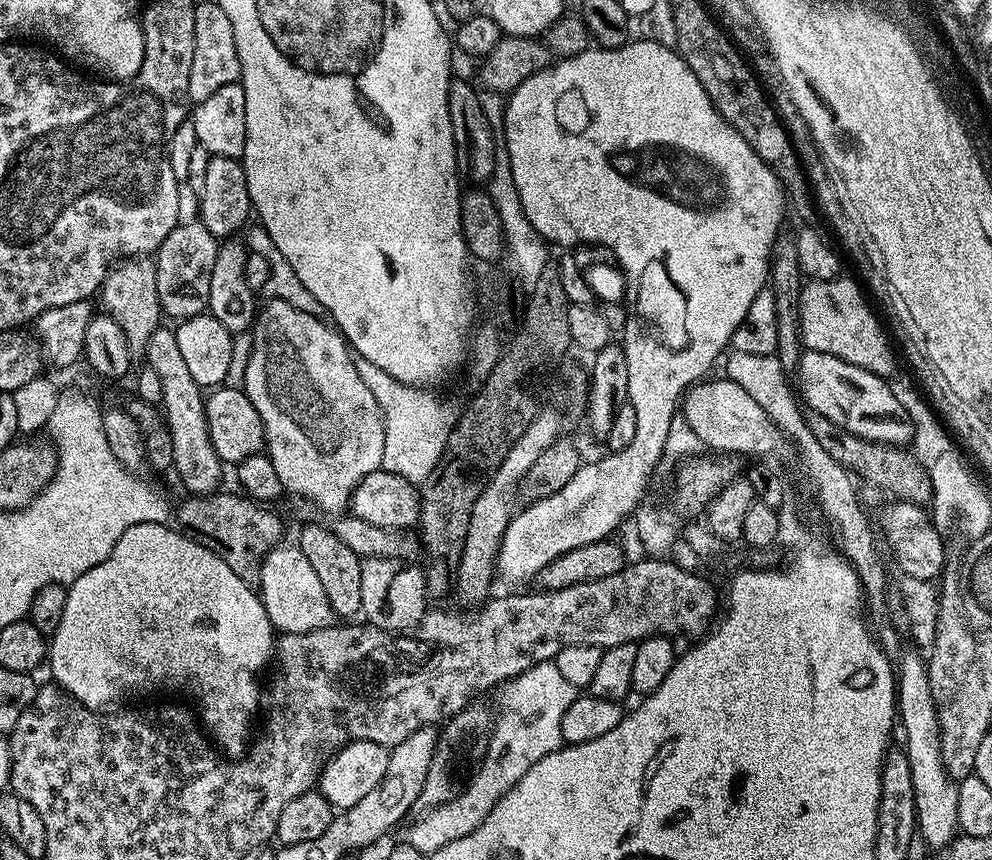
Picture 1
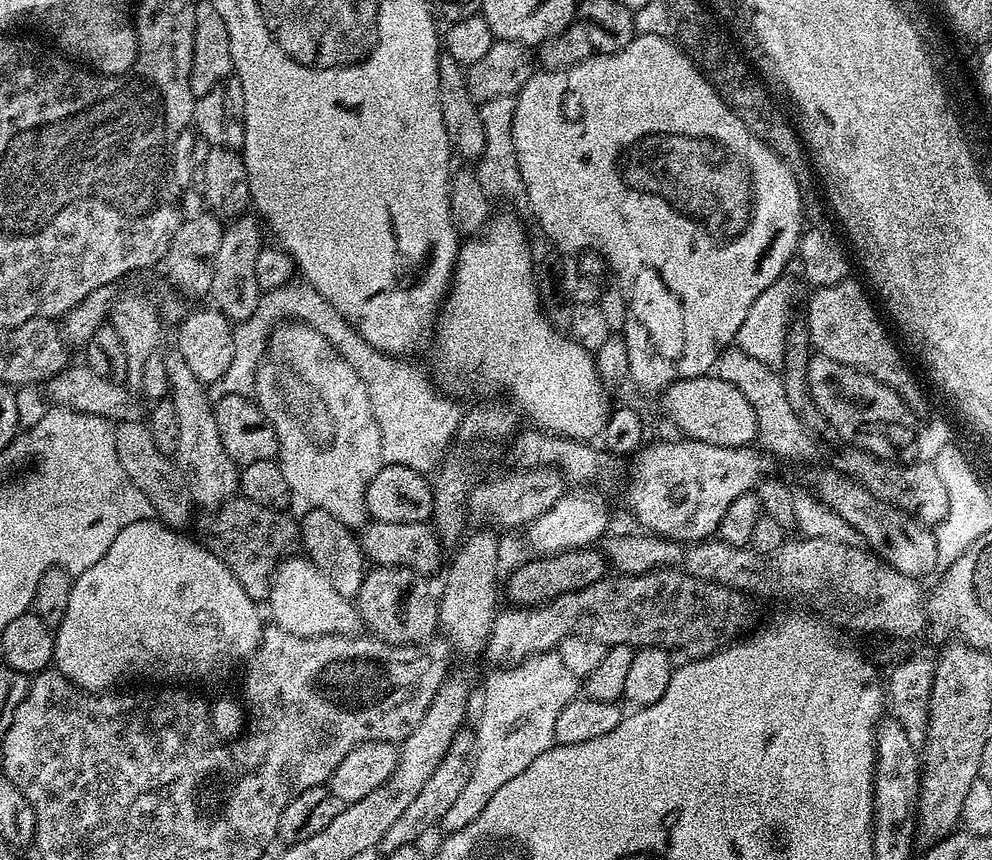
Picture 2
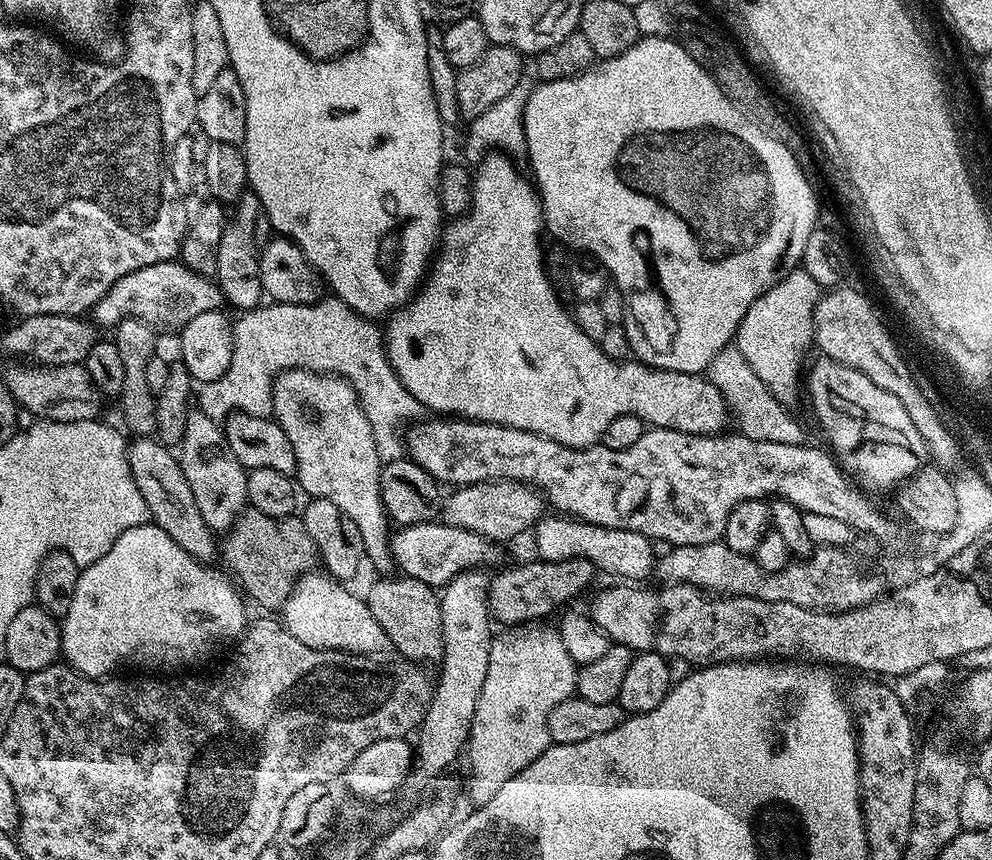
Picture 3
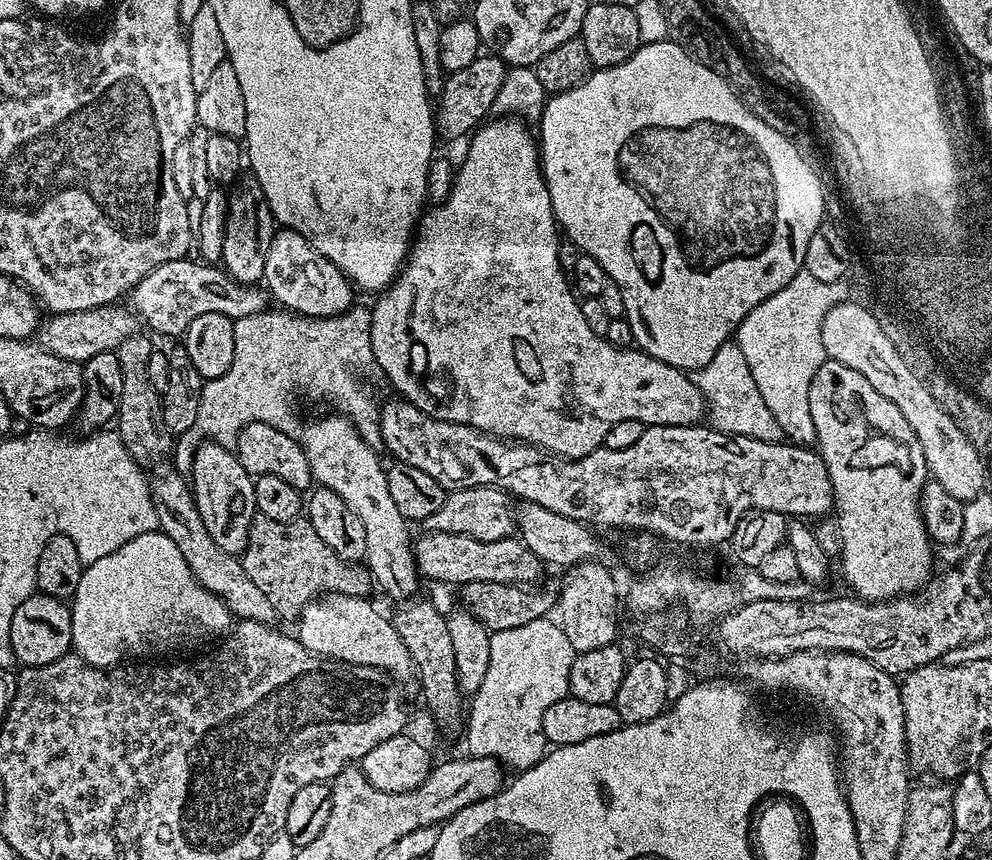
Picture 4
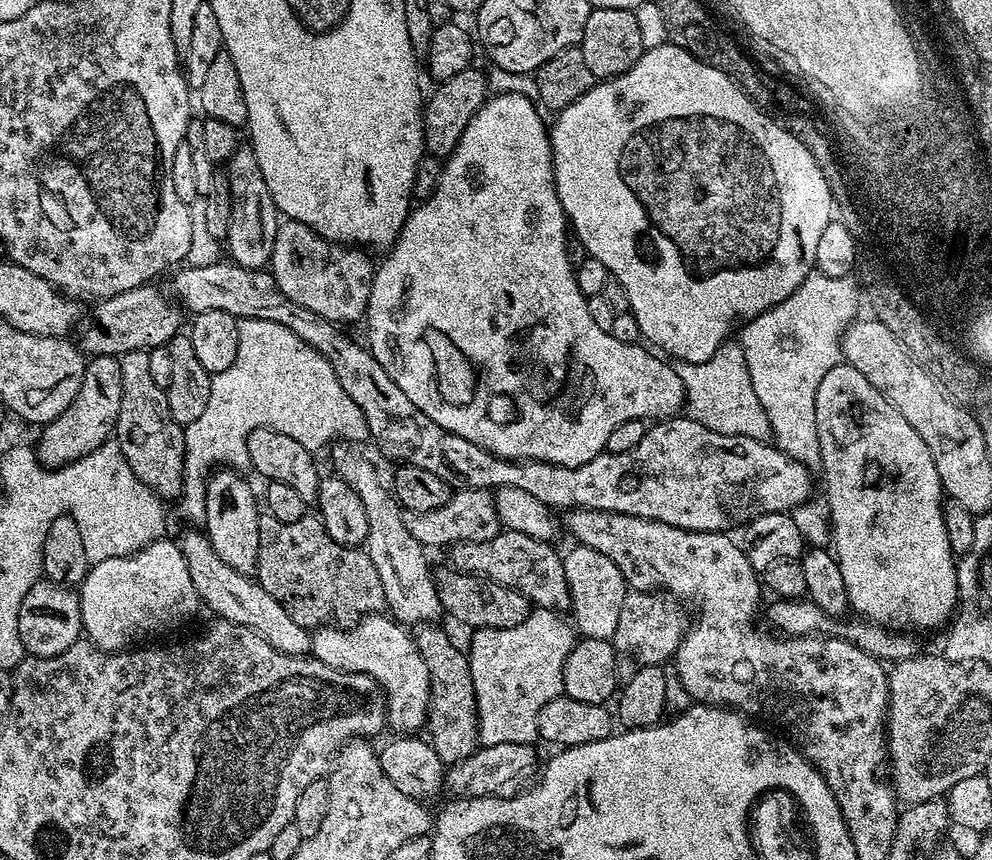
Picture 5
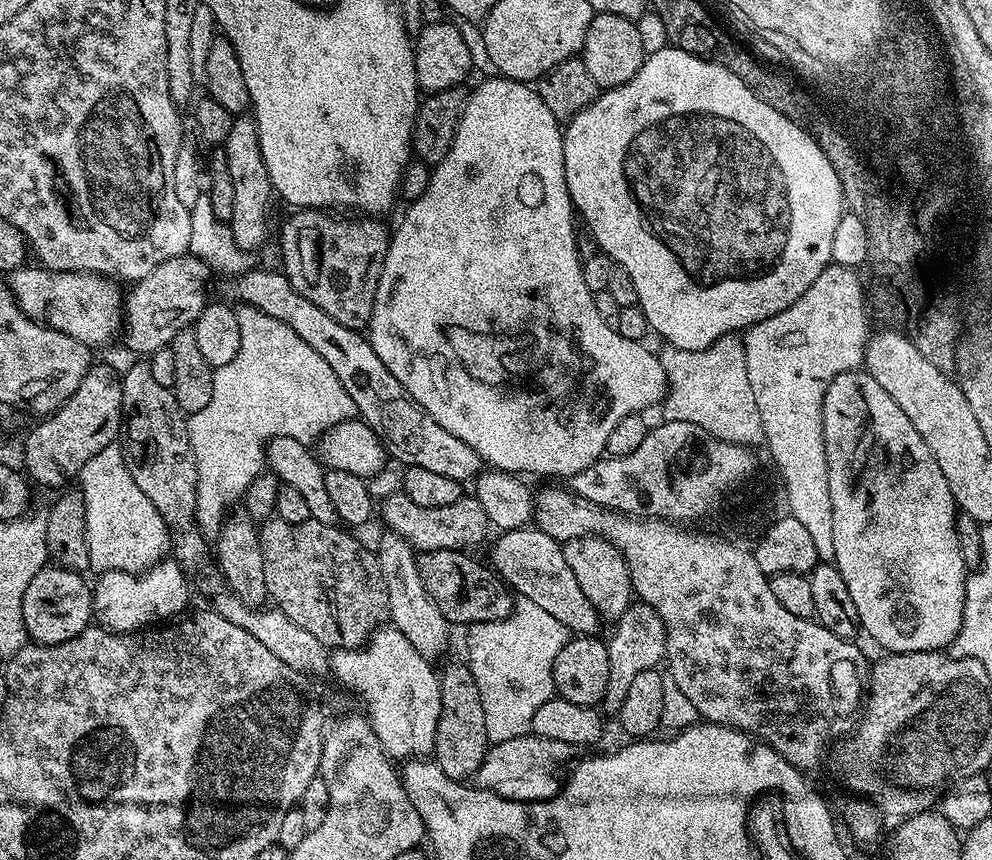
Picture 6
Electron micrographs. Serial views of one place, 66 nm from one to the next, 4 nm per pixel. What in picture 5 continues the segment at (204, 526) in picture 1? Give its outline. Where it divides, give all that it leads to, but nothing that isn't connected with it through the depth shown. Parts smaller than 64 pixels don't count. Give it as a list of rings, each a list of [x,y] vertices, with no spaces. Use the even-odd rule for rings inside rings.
[[[309,514],[298,522],[278,522],[261,515],[258,530],[258,566],[254,578],[302,627],[315,630],[335,622],[344,626],[385,607],[382,578],[363,547],[347,548],[326,532],[319,515]]]

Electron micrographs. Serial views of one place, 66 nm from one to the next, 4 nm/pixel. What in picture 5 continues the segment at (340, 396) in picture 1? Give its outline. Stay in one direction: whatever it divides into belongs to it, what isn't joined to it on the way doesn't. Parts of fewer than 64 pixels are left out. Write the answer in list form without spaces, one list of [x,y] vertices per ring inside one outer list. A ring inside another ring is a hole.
[[[333,447],[332,464],[335,475],[342,477],[346,486],[362,498],[366,506],[366,522],[368,523],[368,538],[366,551],[370,562],[378,569],[382,578],[384,602],[392,619],[399,620],[405,626],[423,626],[439,621],[442,616],[438,590],[434,579],[433,569],[428,569],[428,556],[423,544],[406,530],[404,512],[397,502],[395,495],[390,491],[389,485],[380,481],[376,468],[364,456],[355,452],[355,447]]]

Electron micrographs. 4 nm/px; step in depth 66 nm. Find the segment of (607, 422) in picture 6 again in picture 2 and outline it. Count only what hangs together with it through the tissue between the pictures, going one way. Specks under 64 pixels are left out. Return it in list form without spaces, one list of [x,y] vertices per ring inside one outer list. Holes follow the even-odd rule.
[[[504,212],[501,216],[493,215],[489,219],[483,232],[469,236],[456,249],[456,264],[452,267],[452,282],[448,286],[448,295],[444,297],[444,303],[440,306],[440,311],[436,317],[434,325],[434,337],[436,341],[432,344],[432,368],[436,371],[435,379],[441,380],[444,384],[449,384],[452,388],[460,388],[464,383],[472,384],[477,380],[484,388],[489,388],[492,392],[500,392],[505,388],[512,397],[511,403],[515,405],[521,413],[524,412],[529,416],[531,423],[537,429],[543,430],[554,436],[567,436],[570,440],[579,440],[581,442],[592,442],[603,433],[606,422],[608,421],[608,413],[610,411],[610,403],[608,404],[608,396],[604,380],[598,374],[596,362],[593,353],[587,352],[582,345],[572,339],[571,335],[559,332],[546,317],[540,313],[540,296],[541,289],[538,287],[538,272],[534,267],[534,255],[530,247],[530,236],[524,233],[524,224],[516,216]],[[715,374],[676,380],[662,393],[664,412],[668,420],[677,428],[677,433],[698,442],[710,442],[714,446],[734,446],[743,448],[757,439],[754,406],[746,402],[742,390],[730,386]]]

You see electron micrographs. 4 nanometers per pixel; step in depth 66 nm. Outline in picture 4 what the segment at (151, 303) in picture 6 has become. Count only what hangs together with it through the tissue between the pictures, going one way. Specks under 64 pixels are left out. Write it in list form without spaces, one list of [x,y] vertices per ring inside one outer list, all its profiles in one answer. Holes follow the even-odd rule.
[[[123,303],[107,304],[94,310],[74,310],[49,315],[34,333],[35,343],[50,354],[66,358],[70,362],[83,365],[85,360],[94,358],[94,354],[115,352],[126,338],[137,335],[138,317],[131,307]]]

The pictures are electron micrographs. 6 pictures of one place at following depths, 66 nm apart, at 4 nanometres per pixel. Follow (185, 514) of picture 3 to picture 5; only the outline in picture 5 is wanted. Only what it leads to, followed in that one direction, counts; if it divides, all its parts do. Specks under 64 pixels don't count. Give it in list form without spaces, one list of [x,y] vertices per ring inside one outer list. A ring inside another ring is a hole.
[[[200,530],[184,532],[178,536],[180,552],[186,558],[186,566],[190,570],[190,582],[194,582],[194,590],[198,590],[198,598],[205,609],[213,612],[213,617],[229,620],[238,626],[246,626],[254,630],[274,650],[291,656],[306,656],[312,650],[312,632],[302,627],[278,602],[278,598],[270,598],[266,590],[252,576],[238,574],[227,562],[222,562],[218,554],[210,546],[207,535]]]

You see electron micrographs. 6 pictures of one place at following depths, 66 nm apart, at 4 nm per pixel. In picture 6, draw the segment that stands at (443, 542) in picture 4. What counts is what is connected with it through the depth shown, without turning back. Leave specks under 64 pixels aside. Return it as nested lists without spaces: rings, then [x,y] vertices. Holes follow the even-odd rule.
[[[535,526],[501,531],[497,536],[496,541],[495,539],[491,541],[493,544],[490,567],[517,597],[542,606],[542,610],[547,610],[553,618],[558,618],[558,622],[562,622],[562,626],[566,626],[569,633],[594,636],[601,631],[599,628],[600,624],[602,625],[602,617],[594,610],[594,606],[590,606],[586,594],[582,594],[582,586],[578,586],[578,578],[574,578],[574,570],[570,570],[564,557],[561,541],[550,538],[550,534]]]

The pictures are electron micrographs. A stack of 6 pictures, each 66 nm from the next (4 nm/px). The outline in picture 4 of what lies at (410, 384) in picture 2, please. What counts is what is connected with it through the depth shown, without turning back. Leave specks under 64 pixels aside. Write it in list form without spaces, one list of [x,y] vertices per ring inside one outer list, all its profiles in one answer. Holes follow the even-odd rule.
[[[353,306],[337,316],[313,317],[298,316],[287,310],[272,311],[265,310],[235,320],[234,362],[230,362],[230,370],[226,370],[226,374],[205,380],[202,398],[198,402],[195,431],[201,432],[209,441],[225,446],[235,445],[242,426],[250,422],[266,422],[283,432],[295,433],[296,408],[292,403],[296,400],[296,392],[305,392],[312,400],[336,403],[335,411],[348,417],[366,446],[383,449],[380,404],[356,381],[356,372],[362,371],[367,364],[372,366],[376,363],[372,353],[371,307]]]

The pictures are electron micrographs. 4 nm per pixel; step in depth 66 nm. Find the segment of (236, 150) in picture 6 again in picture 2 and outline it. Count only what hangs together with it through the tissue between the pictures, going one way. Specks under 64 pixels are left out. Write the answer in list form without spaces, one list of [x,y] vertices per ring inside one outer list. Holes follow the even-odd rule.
[[[252,214],[238,216],[224,224],[222,242],[214,257],[214,282],[210,300],[216,311],[222,313],[227,320],[239,322],[250,318],[250,314],[258,310],[262,289],[256,277],[256,263],[261,248],[266,244],[263,235],[265,233],[262,231],[261,221]]]

